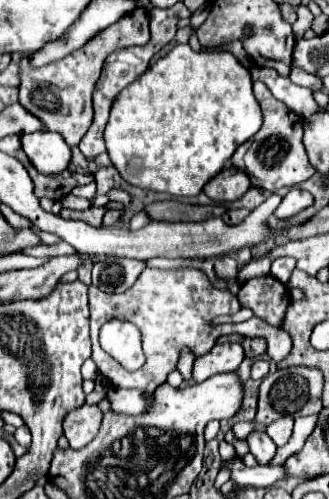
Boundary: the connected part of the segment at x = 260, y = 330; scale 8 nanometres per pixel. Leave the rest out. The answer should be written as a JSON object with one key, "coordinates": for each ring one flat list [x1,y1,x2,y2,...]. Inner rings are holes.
{"coordinates":[[145,268,137,282,125,290,123,294,107,294,101,292,97,286,89,286,89,310,91,310,91,342,93,342,93,354,101,376,105,376,113,386,117,388,139,388,147,396,147,406,153,402,153,392,157,386,161,386,171,370,177,368,179,354,183,346,187,346,195,356,207,354,219,336,223,334,241,334,249,338,265,338,267,340,267,354,271,360,279,362,283,360,291,350,291,338,285,330,277,326,267,326,267,322,253,316,250,320,241,324,231,324,229,332,221,332,221,326,213,326,213,318,221,315,236,313,241,305,236,296,225,290,215,290,207,276,201,270,185,268,185,270,157,270,157,268],[109,318,123,318,123,322,131,322,141,330,143,336,143,352,145,352,145,364,143,368,135,372,123,370,119,362,115,362,111,356,107,356,99,348,99,330]]}

